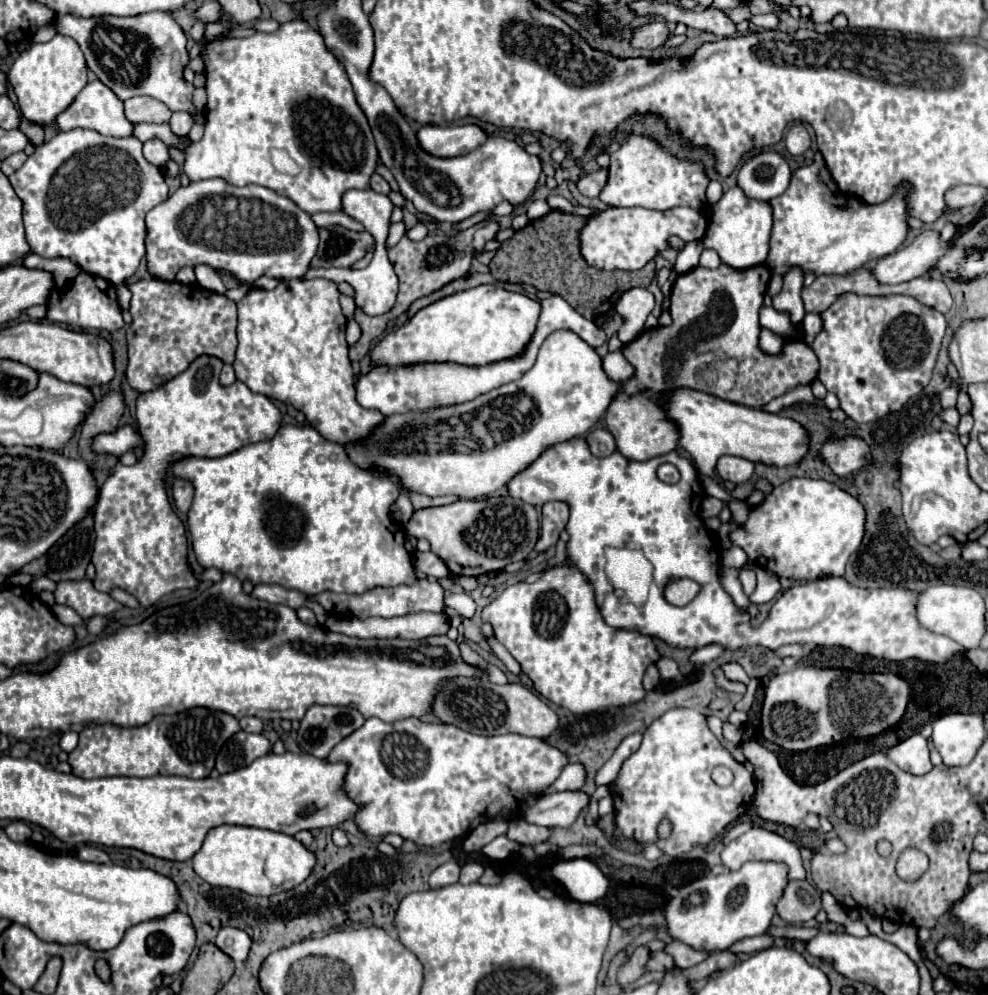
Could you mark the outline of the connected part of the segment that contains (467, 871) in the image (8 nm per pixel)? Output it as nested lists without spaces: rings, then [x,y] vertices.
[[[477,862],[466,863],[460,871],[459,882],[461,884],[473,884],[481,878],[483,874],[483,866]]]

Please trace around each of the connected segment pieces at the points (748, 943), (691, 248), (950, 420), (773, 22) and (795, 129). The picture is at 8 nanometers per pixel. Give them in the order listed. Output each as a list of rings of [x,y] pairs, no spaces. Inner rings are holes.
[[[755,936],[755,938],[743,938],[739,942],[735,942],[729,952],[737,952],[737,954],[753,954],[753,952],[759,952],[767,946],[773,944],[773,938],[769,936]]]
[[[701,240],[687,242],[685,248],[679,252],[677,262],[675,262],[675,270],[677,270],[677,274],[685,274],[685,272],[693,270],[693,268],[699,264],[699,256],[701,256],[701,252],[703,252],[703,242],[701,242]]]
[[[941,408],[939,412],[937,412],[937,416],[945,422],[945,424],[949,424],[949,426],[957,426],[957,422],[959,422],[959,412],[955,410],[955,408]]]
[[[774,14],[752,16],[750,22],[766,30],[773,30],[779,25],[780,20]]]
[[[797,124],[797,126],[791,126],[785,134],[785,148],[791,156],[801,156],[807,152],[807,148],[811,146],[811,138],[807,134],[807,130]]]

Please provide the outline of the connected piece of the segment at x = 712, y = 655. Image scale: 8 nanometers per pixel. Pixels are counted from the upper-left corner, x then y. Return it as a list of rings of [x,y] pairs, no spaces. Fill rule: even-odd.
[[[707,644],[699,650],[695,650],[695,654],[691,656],[691,662],[707,664],[707,662],[713,662],[715,658],[719,658],[723,652],[725,652],[725,646],[721,646],[721,644]]]

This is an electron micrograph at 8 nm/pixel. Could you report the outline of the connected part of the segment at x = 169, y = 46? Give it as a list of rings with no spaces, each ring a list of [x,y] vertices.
[[[147,12],[131,18],[63,16],[57,20],[57,34],[77,42],[85,56],[87,68],[109,86],[121,100],[133,96],[151,96],[161,100],[169,110],[193,110],[193,84],[185,82],[183,70],[189,64],[187,36],[167,12]]]

